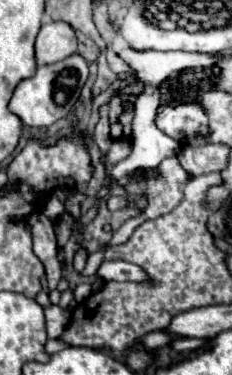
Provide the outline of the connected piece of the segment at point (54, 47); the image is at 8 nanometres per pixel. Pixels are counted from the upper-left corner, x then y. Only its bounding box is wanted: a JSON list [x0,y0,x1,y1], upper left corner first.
[36,21,76,65]

